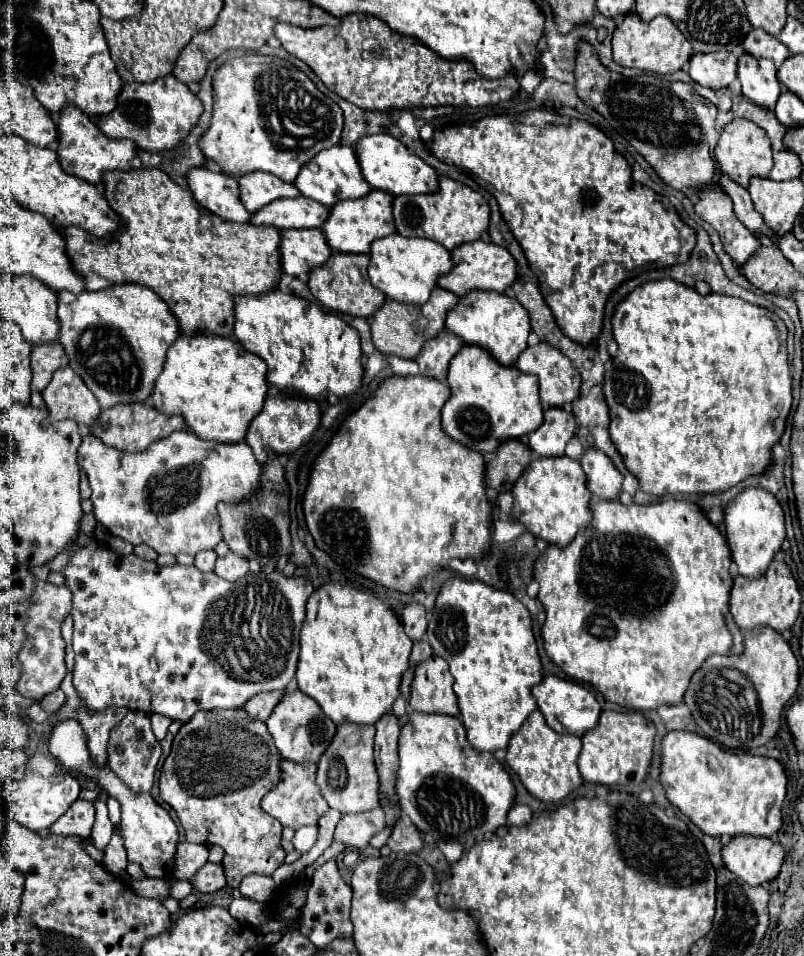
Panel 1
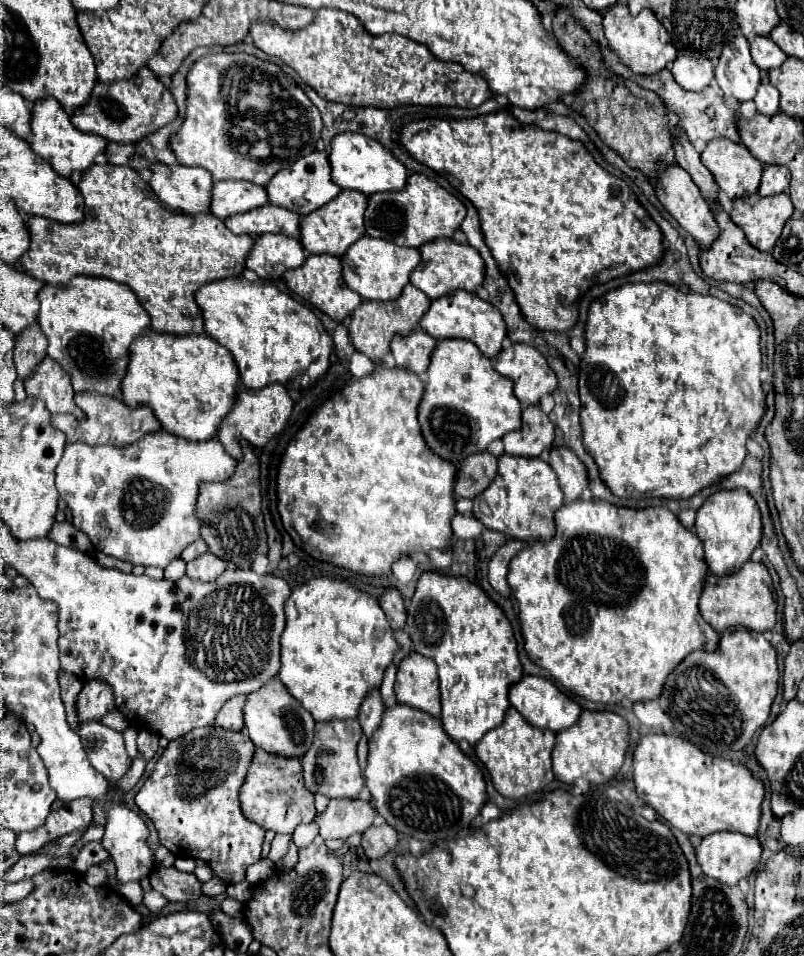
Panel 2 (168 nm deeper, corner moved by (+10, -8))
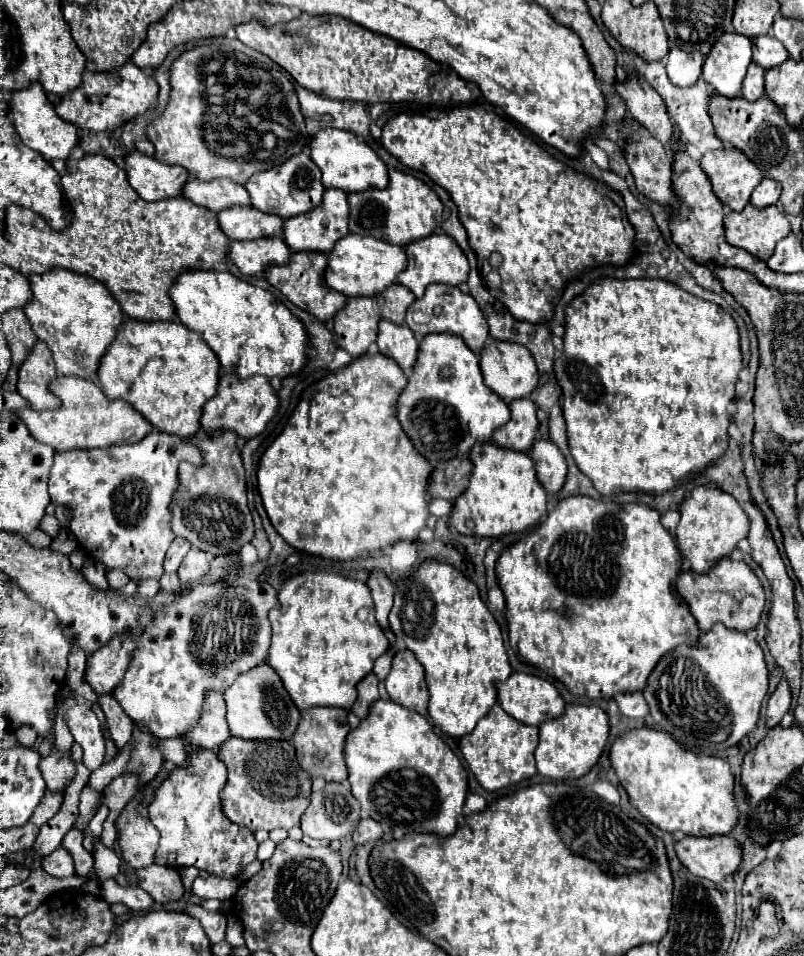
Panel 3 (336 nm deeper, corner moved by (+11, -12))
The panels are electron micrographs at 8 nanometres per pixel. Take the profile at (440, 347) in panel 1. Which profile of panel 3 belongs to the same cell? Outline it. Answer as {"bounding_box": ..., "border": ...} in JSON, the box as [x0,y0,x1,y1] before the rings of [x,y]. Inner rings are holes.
{"bounding_box":[376,320,420,376],"border":[[[380,320],[380,334],[376,344],[384,356],[392,358],[404,370],[406,376],[412,374],[420,342],[406,324],[396,326],[388,320]]]}

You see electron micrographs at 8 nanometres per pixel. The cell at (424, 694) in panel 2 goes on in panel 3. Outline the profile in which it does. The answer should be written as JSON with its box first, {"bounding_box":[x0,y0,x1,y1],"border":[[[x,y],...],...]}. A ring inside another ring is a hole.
{"bounding_box":[384,650,428,716],"border":[[[400,650],[392,658],[392,670],[384,680],[390,700],[406,706],[422,716],[428,716],[428,686],[422,664],[410,654],[410,650]]]}

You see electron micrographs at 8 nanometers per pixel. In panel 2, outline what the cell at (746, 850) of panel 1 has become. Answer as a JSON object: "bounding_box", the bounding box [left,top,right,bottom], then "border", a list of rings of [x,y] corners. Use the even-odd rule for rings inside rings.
{"bounding_box":[695,834,761,886],"border":[[[711,834],[701,838],[695,856],[705,876],[733,886],[757,868],[761,844],[745,834]]]}

